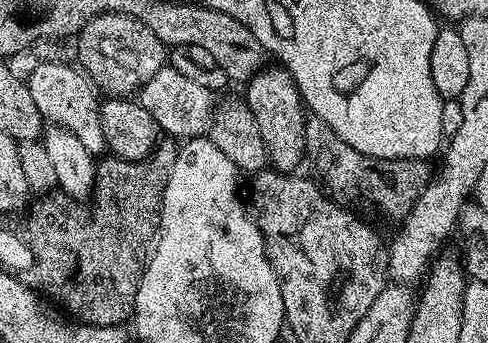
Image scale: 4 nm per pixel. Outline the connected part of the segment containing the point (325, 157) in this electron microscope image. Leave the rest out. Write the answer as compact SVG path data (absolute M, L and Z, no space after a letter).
M315 115L309 116L304 122L304 138L308 141L307 160L310 165L312 161L313 167L316 168L315 176L329 194L341 193L344 197L361 197L366 204L373 205L378 212L385 213L388 217L407 217L434 176L433 166L428 166L431 164L427 160L418 157L382 159L354 151L354 147L346 144L321 117Z

